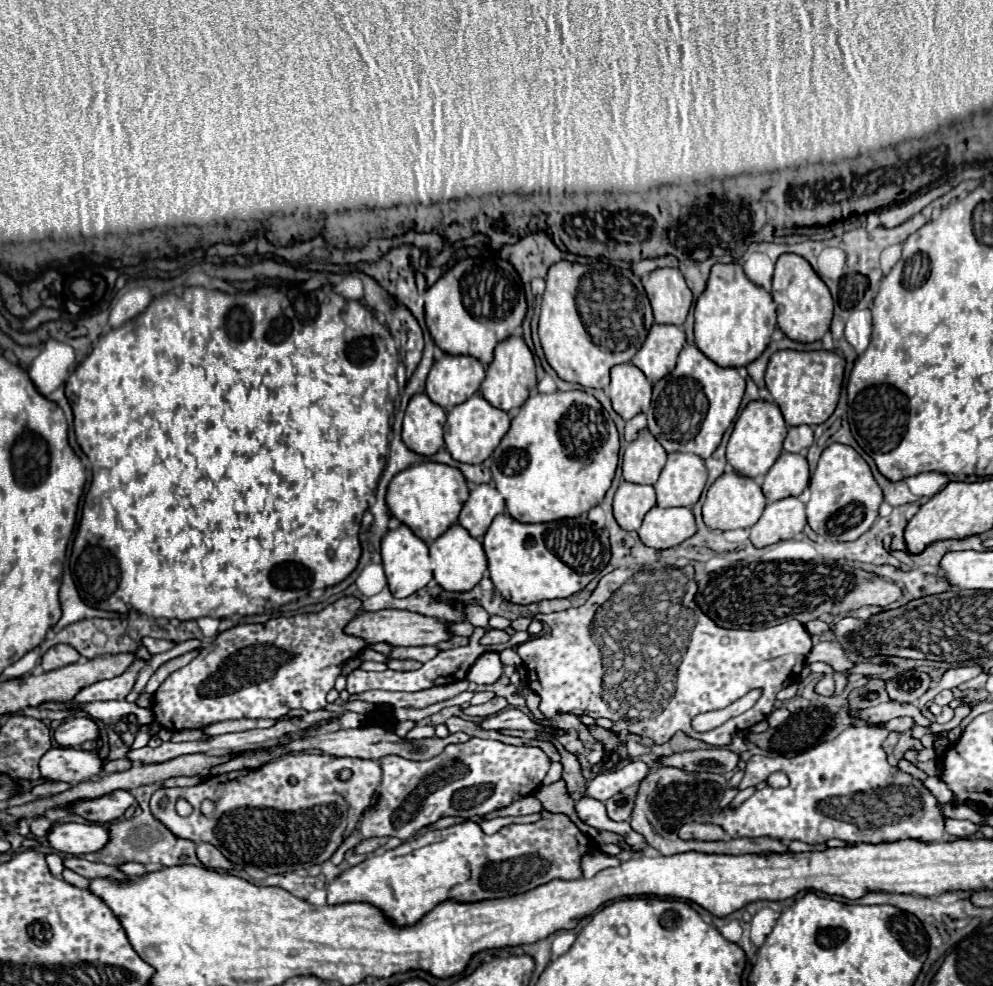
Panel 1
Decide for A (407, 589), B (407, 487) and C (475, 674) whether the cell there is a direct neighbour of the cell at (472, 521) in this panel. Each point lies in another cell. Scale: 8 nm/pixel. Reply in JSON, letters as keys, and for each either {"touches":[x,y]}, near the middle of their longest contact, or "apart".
{"A":"apart","B":{"touches":[463,503]},"C":"apart"}

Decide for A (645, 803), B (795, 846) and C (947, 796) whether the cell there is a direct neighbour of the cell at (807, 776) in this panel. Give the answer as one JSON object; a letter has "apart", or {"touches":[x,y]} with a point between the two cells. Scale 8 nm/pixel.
{"A":{"touches":[759,836]},"B":{"touches":[805,842]},"C":{"touches":[935,796]}}

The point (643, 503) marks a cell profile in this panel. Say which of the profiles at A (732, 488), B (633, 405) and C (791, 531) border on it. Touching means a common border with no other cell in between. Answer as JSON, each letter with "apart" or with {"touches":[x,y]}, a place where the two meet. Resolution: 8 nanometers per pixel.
{"A":"apart","B":"apart","C":"apart"}

